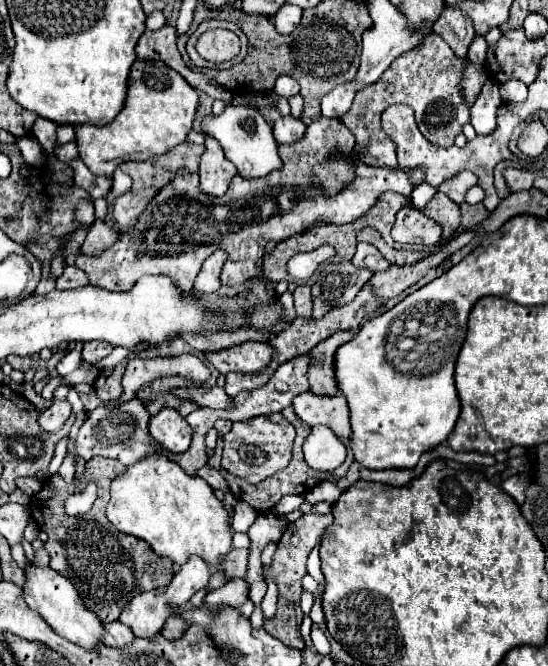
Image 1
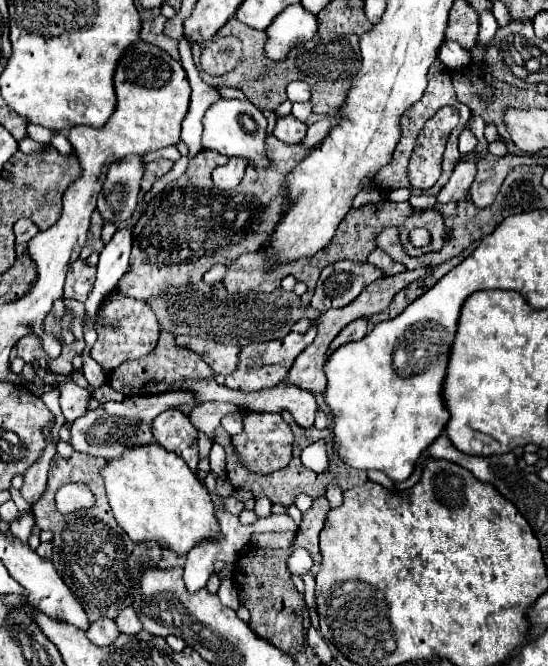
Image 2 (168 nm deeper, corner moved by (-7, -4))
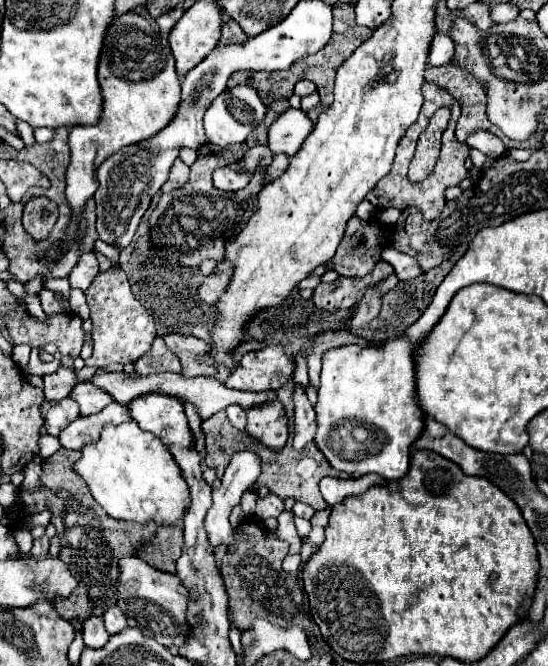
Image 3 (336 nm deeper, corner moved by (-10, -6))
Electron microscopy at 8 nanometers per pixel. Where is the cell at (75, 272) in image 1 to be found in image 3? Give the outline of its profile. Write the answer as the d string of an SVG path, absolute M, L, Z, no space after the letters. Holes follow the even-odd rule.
M94 251L84 253L70 273L70 287L86 291L92 285L94 277L98 277L98 273L100 273L100 267L98 267L96 253Z

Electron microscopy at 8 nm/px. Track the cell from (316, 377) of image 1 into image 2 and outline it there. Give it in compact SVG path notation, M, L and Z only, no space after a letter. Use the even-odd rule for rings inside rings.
M359 317L359 319L355 319L355 321L351 321L347 327L343 327L341 333L333 339L333 343L331 343L331 347L329 347L329 355L331 355L337 347L341 347L341 345L345 345L345 343L363 339L365 333L367 333L367 321L369 321L367 317Z

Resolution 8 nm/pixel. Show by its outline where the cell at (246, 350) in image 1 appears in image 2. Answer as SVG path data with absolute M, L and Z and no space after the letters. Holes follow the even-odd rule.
M185 335L175 337L175 343L177 347L185 347L199 353L201 359L213 369L215 375L229 375L231 371L235 371L239 363L237 359L239 349L231 345L223 345L223 343L201 339L201 337L185 337Z

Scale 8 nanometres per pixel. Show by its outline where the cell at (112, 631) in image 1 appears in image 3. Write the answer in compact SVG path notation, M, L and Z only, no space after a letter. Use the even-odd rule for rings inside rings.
M90 617L84 627L82 627L82 633L84 633L84 643L92 649L100 649L108 643L110 639L110 633L106 633L106 627L102 625L102 619L100 617Z

